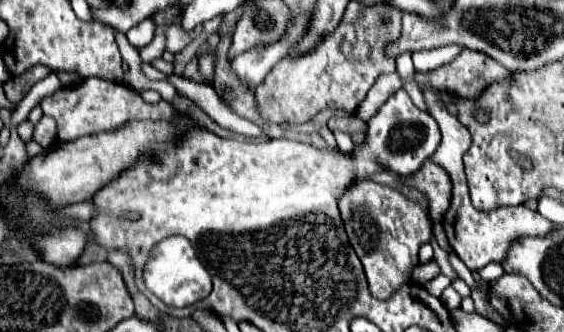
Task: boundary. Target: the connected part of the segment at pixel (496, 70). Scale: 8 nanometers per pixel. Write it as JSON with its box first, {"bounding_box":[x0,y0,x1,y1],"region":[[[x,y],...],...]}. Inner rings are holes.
{"bounding_box":[415,49,511,101],"region":[[[463,49],[459,57],[451,63],[431,71],[431,73],[415,73],[419,85],[435,85],[439,89],[455,91],[465,99],[477,101],[483,95],[483,87],[495,83],[509,83],[511,71],[497,63],[495,59],[487,57],[485,53]]]}

